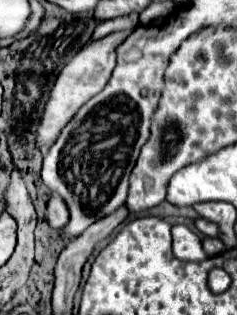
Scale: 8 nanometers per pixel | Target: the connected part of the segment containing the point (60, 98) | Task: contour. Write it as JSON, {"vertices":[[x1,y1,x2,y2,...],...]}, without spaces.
{"vertices":[[120,30,120,32,112,32,104,38,98,38,90,44,86,44,66,66,64,70,58,74,56,78,56,84,50,92,50,100,46,102,46,108,44,108,44,114,42,114,42,122,36,130,36,138,38,138,38,146,44,150,48,148,60,134,60,130,72,120,72,116,78,112,78,108,82,104,86,104,92,96,96,96,102,86,106,86,106,82,110,80,112,76,112,70,114,70,114,64,116,64,116,50,118,50,118,44,122,44,134,30]]}

